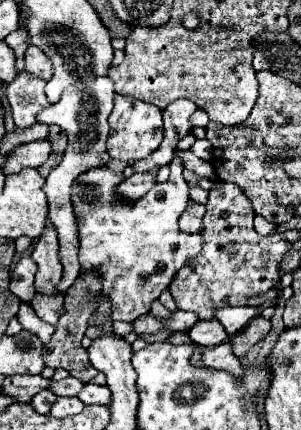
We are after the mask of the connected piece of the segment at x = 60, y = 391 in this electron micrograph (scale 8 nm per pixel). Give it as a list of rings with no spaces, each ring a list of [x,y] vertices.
[[[66,377],[62,381],[52,381],[50,389],[56,393],[56,395],[78,395],[80,389],[82,389],[82,383],[80,379],[76,377]]]

